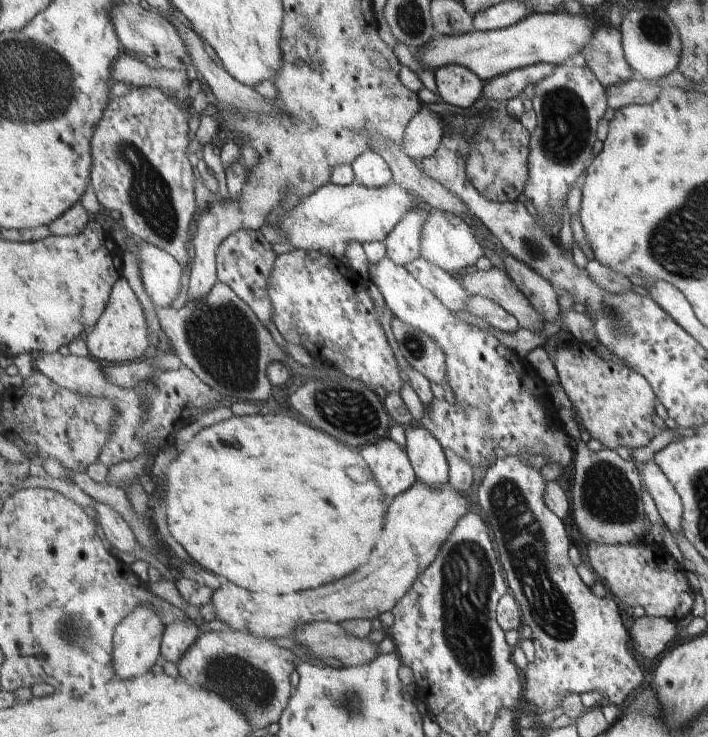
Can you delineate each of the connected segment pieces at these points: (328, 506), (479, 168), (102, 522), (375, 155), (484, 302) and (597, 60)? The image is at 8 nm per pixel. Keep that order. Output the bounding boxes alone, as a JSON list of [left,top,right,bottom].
[[162,414,391,595],[467,110,531,203],[93,500,140,552],[352,151,394,188],[467,295,520,332],[582,25,633,86]]

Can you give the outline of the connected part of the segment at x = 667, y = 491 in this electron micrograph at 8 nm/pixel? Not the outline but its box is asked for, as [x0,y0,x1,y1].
[636,458,683,534]

